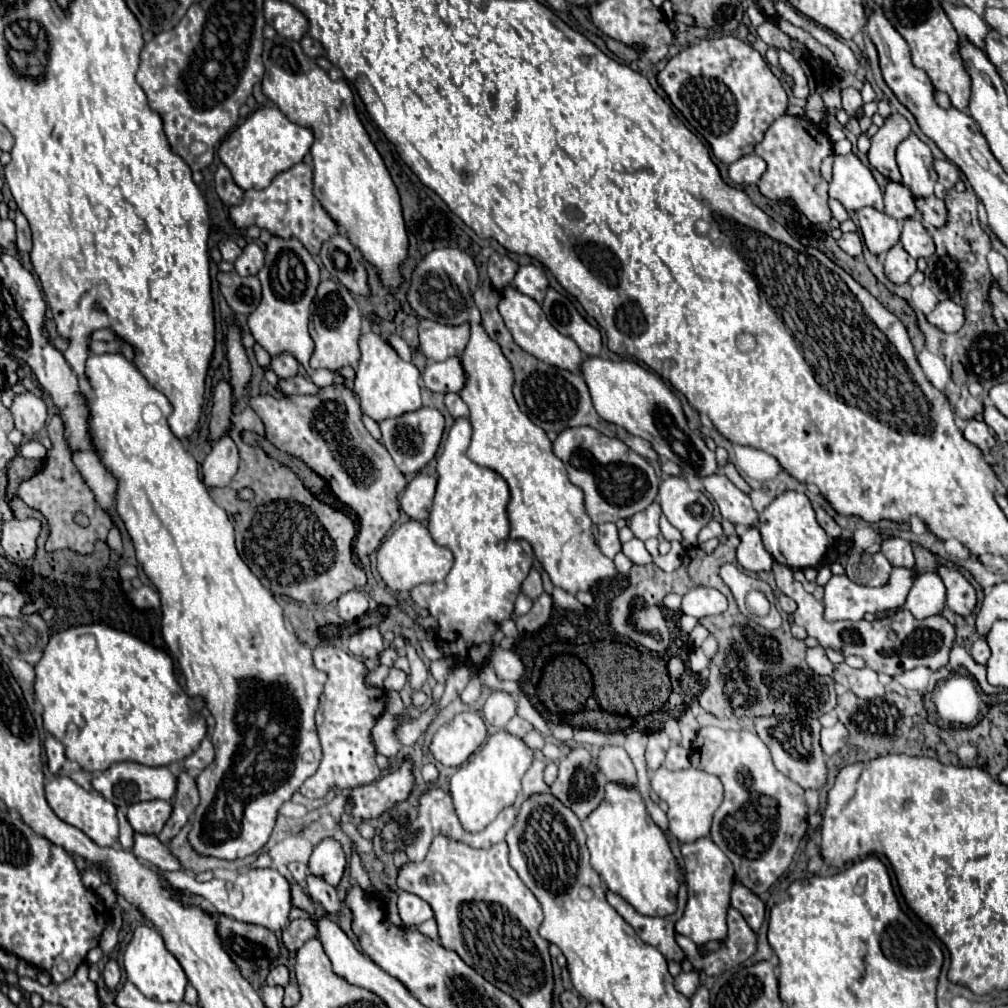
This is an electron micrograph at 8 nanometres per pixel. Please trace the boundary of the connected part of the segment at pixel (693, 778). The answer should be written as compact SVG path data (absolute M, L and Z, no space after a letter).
M664 766L658 768L652 774L652 790L668 804L668 822L670 822L670 832L680 844L686 842L696 842L698 838L704 838L710 834L710 824L716 808L722 802L722 782L718 782L716 776L688 768L688 770L666 770Z

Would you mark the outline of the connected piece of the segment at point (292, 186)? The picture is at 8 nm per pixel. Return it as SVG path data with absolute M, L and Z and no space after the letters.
M304 162L292 166L290 170L280 172L272 180L272 184L264 190L246 190L242 204L230 208L230 218L238 228L258 226L270 230L270 234L274 236L282 236L282 238L294 236L306 246L306 250L310 250L312 256L318 254L326 238L340 232L336 222L328 218L322 206L318 206L318 200L312 194L312 166Z

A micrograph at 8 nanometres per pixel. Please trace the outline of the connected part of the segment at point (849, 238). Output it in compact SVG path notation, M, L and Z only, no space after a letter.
M846 232L840 240L838 240L840 248L850 254L852 258L862 258L862 240L858 232Z

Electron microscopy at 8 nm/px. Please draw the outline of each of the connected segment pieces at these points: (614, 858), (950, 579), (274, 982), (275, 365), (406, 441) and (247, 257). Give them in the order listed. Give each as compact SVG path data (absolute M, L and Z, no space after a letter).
M608 782L604 802L582 822L582 828L588 836L586 846L590 850L590 866L600 874L606 888L622 896L644 916L670 916L676 910L676 892L678 892L678 866L674 854L660 832L660 828L646 814L644 802L638 790L626 790L624 786Z
M938 566L938 574L946 582L948 590L948 606L958 616L970 616L976 606L976 590L974 586L964 578L964 574L956 568Z
M276 966L270 970L266 978L268 986L286 986L288 984L288 968L286 966Z
M284 352L284 354L272 356L270 366L272 366L272 370L276 372L278 378L290 378L290 376L294 376L298 372L298 366L300 364L298 364L298 360L292 354Z
M422 408L416 410L414 414L404 414L402 418L380 422L380 430L382 430L382 444L388 448L396 466L404 474L416 474L434 458L438 450L444 432L444 416L436 408Z
M250 242L244 246L242 254L238 256L238 260L234 262L234 268L240 276L250 276L250 274L258 274L258 270L262 268L262 258L264 258L264 252L258 244Z

